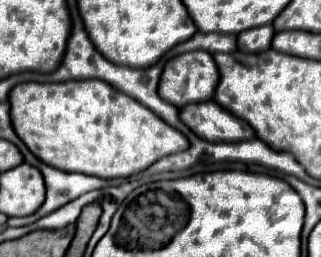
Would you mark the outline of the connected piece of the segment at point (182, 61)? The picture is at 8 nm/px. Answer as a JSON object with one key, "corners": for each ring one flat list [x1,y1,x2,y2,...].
{"corners":[[190,51,176,55,166,63,158,85,158,95,176,107,184,107,188,103,210,101,214,97,216,85,218,85,218,67,212,55,208,51]]}

